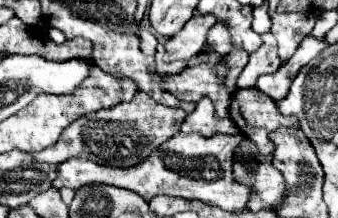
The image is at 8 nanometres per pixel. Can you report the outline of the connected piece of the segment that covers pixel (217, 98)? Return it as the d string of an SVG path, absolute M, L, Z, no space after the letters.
M201 62L199 66L185 68L181 74L165 74L161 76L161 90L177 96L183 102L199 102L201 98L209 98L215 106L217 118L229 116L229 104L231 96L225 92L225 84L221 80L225 78L225 62L207 64Z

